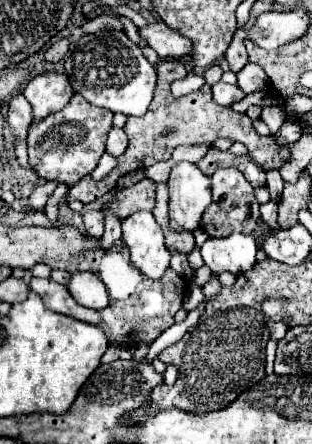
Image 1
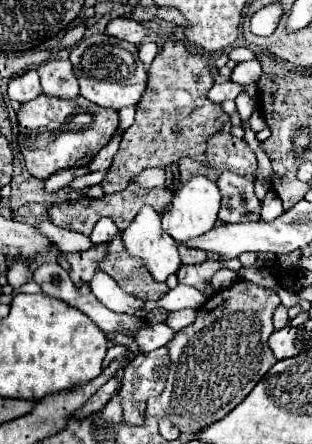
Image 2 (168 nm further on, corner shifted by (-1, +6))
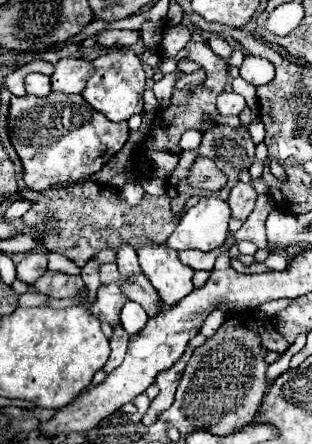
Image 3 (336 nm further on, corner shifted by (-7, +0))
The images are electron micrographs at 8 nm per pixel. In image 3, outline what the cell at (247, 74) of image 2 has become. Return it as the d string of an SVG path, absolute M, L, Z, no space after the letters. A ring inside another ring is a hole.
M246 55L244 63L240 67L240 77L246 79L248 83L252 83L254 87L266 85L274 77L274 67L266 59L260 59L260 57L254 57L254 55Z

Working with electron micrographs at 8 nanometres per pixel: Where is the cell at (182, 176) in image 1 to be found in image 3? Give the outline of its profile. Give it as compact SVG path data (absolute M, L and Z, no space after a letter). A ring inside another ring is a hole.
M202 197L180 219L174 233L168 237L168 247L208 251L224 243L228 235L230 211L228 203L218 197Z

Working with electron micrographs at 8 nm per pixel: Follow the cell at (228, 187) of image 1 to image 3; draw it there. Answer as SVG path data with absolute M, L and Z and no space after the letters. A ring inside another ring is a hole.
M236 183L230 191L228 205L232 209L232 217L246 221L246 217L252 213L256 203L256 191L250 183Z

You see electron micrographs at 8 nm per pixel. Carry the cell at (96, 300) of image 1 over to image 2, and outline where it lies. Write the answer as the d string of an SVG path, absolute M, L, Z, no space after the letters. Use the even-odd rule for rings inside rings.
M98 271L92 277L90 289L96 295L96 299L114 313L128 313L144 319L156 307L156 301L138 301L138 297L130 297L130 293L122 291L118 283L102 271Z

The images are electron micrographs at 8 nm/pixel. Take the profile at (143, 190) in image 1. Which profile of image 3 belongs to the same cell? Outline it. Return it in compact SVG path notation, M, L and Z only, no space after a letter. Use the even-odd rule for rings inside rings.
M90 181L48 189L44 193L32 193L30 189L24 189L20 199L34 201L30 211L24 213L22 221L34 229L34 235L38 235L44 247L48 251L66 255L78 267L82 267L96 251L104 247L112 249L116 243L132 243L134 249L140 249L146 239L164 243L178 225L178 219L174 219L170 209L168 195L144 195L142 203L128 207L116 189Z

